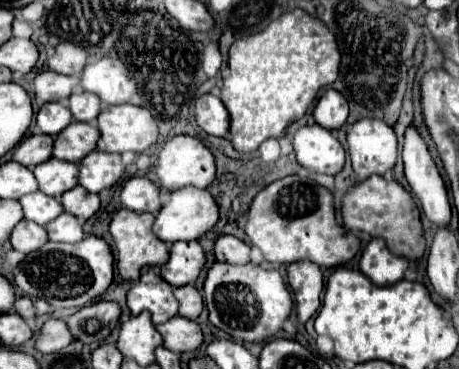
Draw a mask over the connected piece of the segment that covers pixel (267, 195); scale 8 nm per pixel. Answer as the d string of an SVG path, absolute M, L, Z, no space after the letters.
M298 175L278 179L254 197L252 209L248 211L246 235L270 265L290 265L294 261L308 259L322 269L330 269L350 261L360 249L358 237L336 225L332 193Z

